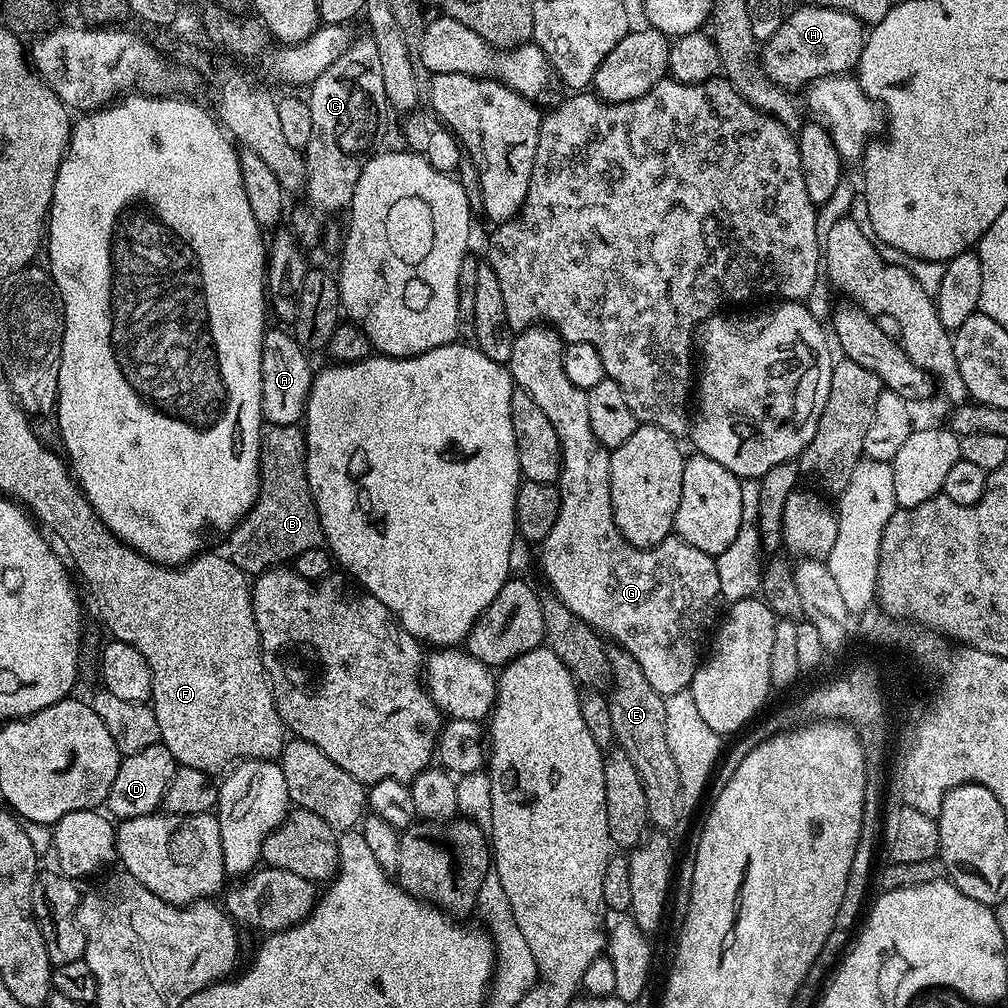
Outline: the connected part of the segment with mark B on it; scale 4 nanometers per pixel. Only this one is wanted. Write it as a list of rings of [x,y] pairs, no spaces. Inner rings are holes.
[[[268,424],[260,433],[260,489],[252,508],[228,533],[226,555],[238,570],[259,574],[295,561],[302,550],[324,544],[324,531],[306,478],[308,442],[303,427]]]

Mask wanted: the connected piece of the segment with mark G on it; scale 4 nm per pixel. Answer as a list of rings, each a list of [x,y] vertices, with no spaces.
[[[547,326],[527,328],[525,332],[515,333],[515,337],[514,350],[510,350],[506,365],[512,383],[519,391],[534,398],[538,410],[542,410],[550,426],[554,426],[554,434],[558,434],[560,443],[558,520],[550,526],[550,534],[546,534],[539,545],[540,568],[544,571],[545,582],[552,587],[549,588],[551,595],[570,606],[570,610],[601,637],[609,641],[612,639],[613,645],[631,654],[634,662],[642,668],[646,682],[650,682],[660,696],[683,692],[691,685],[696,669],[702,663],[702,653],[713,627],[712,611],[716,608],[716,600],[721,599],[715,559],[702,550],[694,550],[694,546],[679,538],[669,538],[654,550],[635,548],[622,538],[614,522],[610,502],[610,449],[598,442],[594,429],[590,427],[587,391],[574,386],[574,382],[566,378],[566,370],[562,370],[564,341]]]

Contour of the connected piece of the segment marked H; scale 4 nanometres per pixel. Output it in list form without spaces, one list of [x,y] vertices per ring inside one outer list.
[[[808,2],[805,8],[796,8],[793,12],[791,9],[785,15],[782,26],[778,26],[778,32],[763,41],[758,63],[779,88],[803,89],[823,76],[851,73],[860,63],[865,39],[865,25],[854,14]]]

